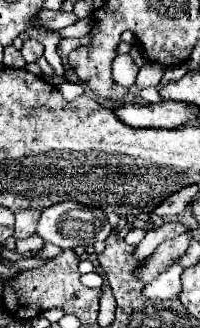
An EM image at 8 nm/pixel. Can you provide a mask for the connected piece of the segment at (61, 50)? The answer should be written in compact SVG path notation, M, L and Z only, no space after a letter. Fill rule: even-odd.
M61 39L61 43L59 43L59 47L57 47L57 53L61 55L61 57L67 57L69 53L71 53L71 49L77 49L77 47L81 47L81 45L85 45L89 39Z

